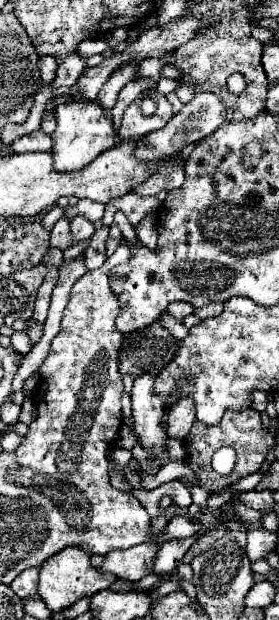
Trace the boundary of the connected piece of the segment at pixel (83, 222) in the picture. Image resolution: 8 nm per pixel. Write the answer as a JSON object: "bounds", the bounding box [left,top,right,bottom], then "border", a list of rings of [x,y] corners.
{"bounds":[71,217,95,243],"border":[[[75,217],[71,219],[71,237],[73,237],[73,243],[81,243],[81,241],[87,241],[91,235],[93,235],[95,227],[91,221],[87,221],[85,217]]]}

